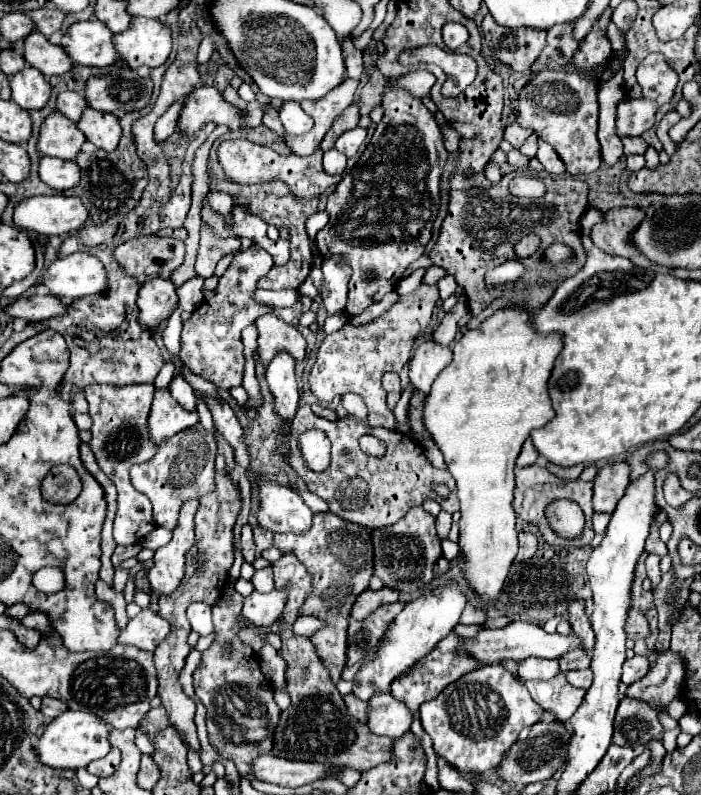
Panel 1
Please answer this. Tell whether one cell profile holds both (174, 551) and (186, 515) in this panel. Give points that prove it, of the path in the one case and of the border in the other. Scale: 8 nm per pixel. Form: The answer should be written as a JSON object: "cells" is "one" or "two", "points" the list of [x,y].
{"cells":"one","points":[[181,536]]}

